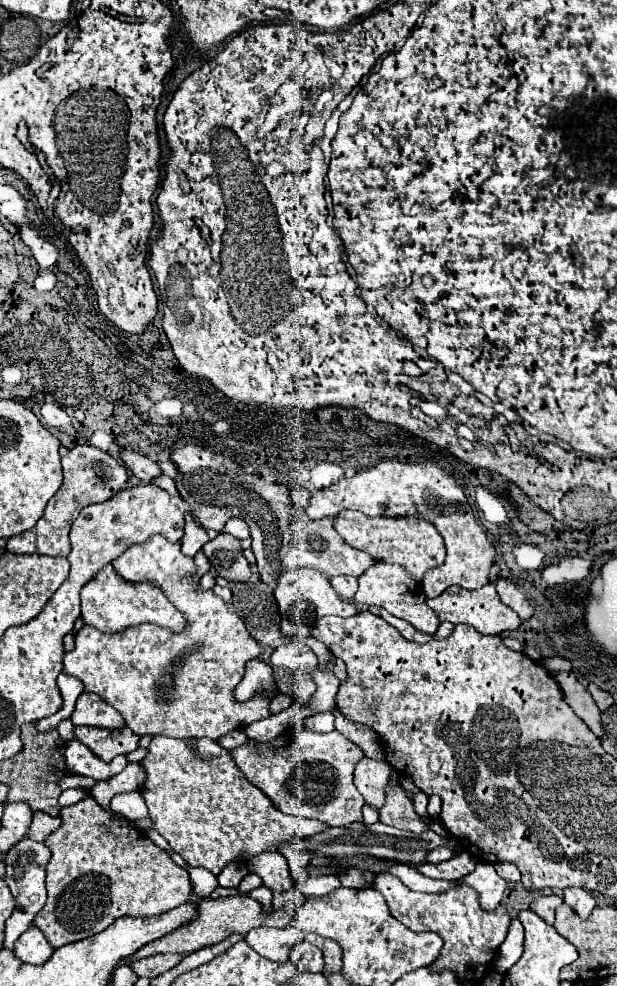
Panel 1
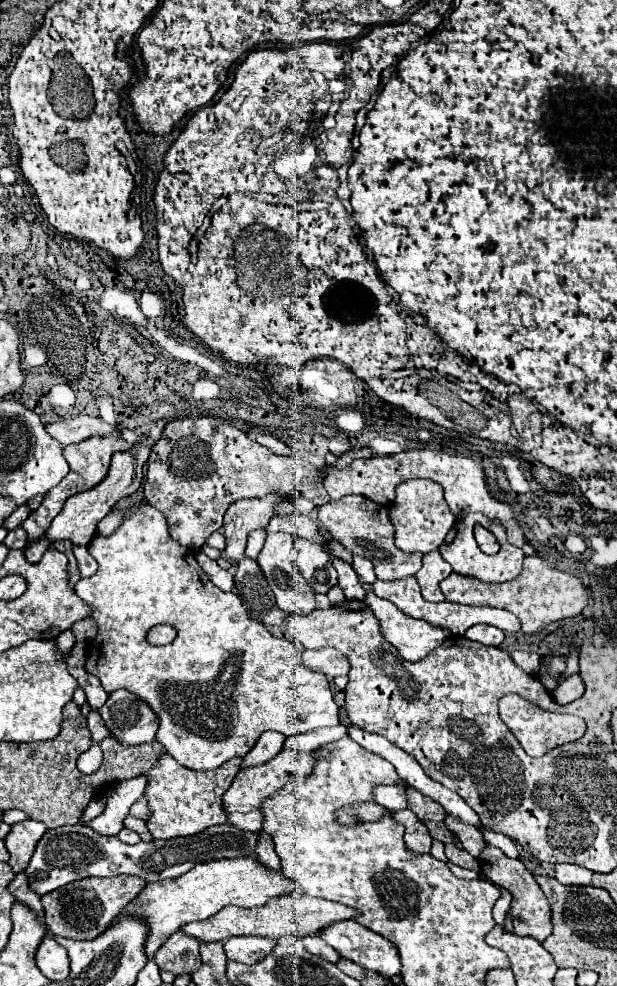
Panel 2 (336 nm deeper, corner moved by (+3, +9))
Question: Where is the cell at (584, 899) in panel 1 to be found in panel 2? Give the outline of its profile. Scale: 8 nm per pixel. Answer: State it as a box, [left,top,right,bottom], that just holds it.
[556,865,592,885]

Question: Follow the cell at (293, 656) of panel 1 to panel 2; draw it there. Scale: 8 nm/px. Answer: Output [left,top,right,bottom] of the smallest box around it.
[304,647,350,679]

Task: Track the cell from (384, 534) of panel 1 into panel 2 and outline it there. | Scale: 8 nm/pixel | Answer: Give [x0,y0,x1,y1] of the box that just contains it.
[388,479,454,553]

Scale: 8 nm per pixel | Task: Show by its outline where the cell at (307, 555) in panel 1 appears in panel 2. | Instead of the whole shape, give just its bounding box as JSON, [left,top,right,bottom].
[318,495,422,581]

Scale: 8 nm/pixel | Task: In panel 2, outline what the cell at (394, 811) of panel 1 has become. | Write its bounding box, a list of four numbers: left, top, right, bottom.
[394,809,432,853]

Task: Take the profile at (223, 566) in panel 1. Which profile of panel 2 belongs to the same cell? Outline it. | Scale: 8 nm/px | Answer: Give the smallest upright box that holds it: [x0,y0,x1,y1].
[224,495,278,561]

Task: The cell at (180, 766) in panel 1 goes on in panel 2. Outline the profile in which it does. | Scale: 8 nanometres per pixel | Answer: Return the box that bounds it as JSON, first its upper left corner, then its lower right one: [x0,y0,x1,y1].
[144,753,242,839]

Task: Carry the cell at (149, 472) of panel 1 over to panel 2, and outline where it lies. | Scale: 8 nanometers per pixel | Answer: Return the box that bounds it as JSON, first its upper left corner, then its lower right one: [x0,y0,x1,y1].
[46,415,116,447]

